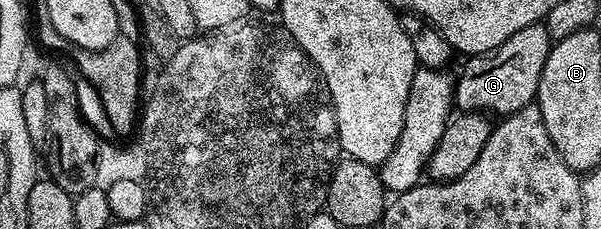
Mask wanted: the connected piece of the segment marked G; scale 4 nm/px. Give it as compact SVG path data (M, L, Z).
M544 24L528 25L523 31L515 31L511 39L507 39L498 49L492 49L489 53L478 53L470 56L469 61L455 77L455 105L458 110L466 113L483 113L494 115L508 115L519 111L523 107L534 104L539 79L543 75L543 63L547 63L547 55L551 48L551 38Z

